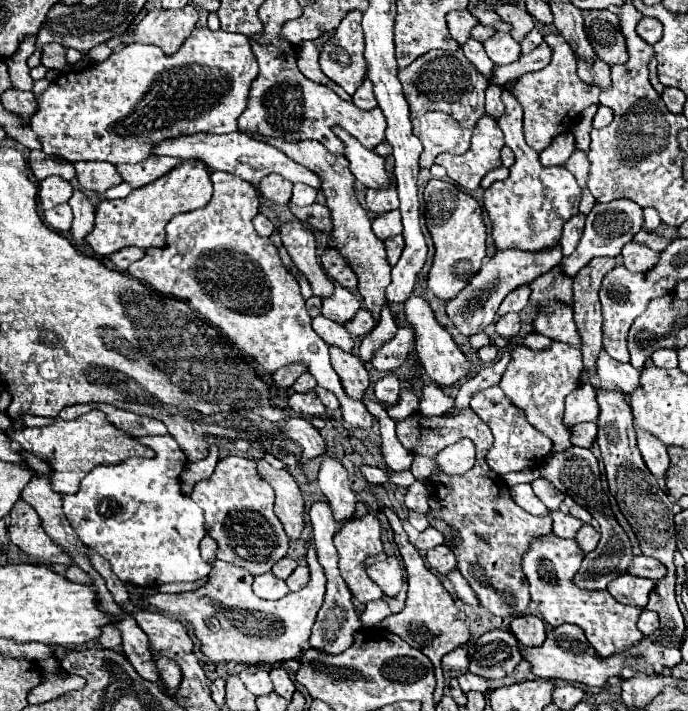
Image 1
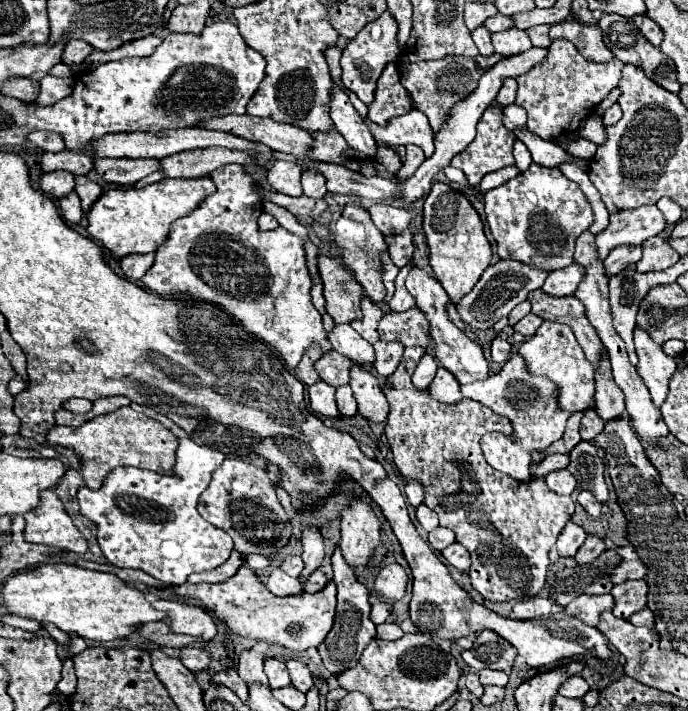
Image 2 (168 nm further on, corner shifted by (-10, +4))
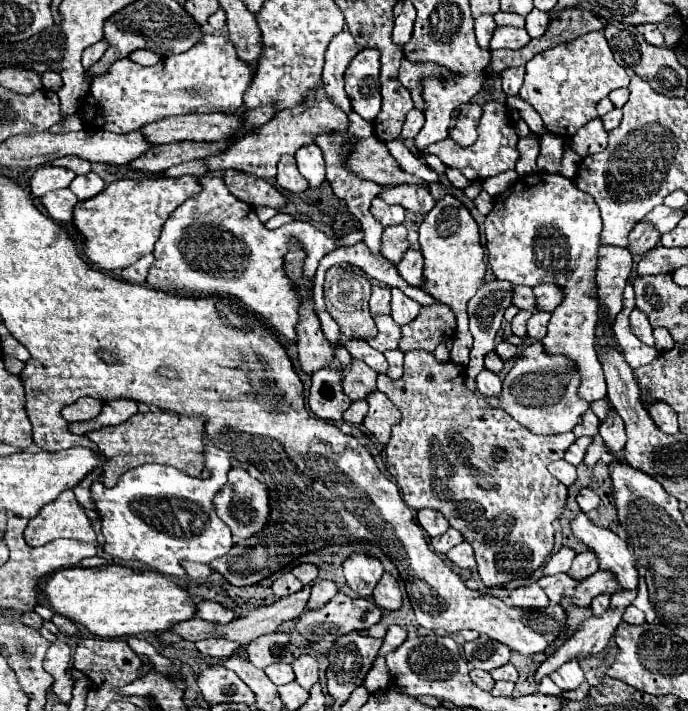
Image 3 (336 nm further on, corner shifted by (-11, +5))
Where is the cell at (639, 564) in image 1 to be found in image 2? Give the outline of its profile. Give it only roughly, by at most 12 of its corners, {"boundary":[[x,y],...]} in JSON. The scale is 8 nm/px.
{"boundary":[[641,560],[621,562],[611,574],[613,584],[645,578],[647,566]]}

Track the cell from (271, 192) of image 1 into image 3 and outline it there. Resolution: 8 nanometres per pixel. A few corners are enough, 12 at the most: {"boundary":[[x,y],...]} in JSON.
{"boundary":[[284,155],[278,161],[276,183],[292,193],[308,189],[296,159]]}

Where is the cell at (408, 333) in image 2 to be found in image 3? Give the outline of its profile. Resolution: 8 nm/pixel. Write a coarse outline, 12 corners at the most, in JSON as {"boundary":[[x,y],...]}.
{"boundary":[[448,305],[422,307],[402,327],[400,349],[432,353],[450,341],[456,315]]}

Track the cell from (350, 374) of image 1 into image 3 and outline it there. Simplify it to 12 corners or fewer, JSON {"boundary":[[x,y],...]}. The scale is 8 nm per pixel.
{"boundary":[[380,391],[366,397],[364,427],[386,447],[400,411]]}

